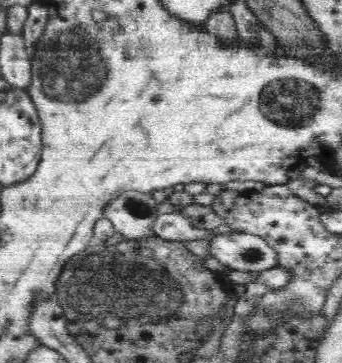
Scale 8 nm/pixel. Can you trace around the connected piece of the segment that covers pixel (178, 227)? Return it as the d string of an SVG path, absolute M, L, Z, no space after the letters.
M157 213L151 224L151 237L167 241L196 241L209 239L214 235L206 230L196 230L189 225L189 219L181 217L179 213Z

